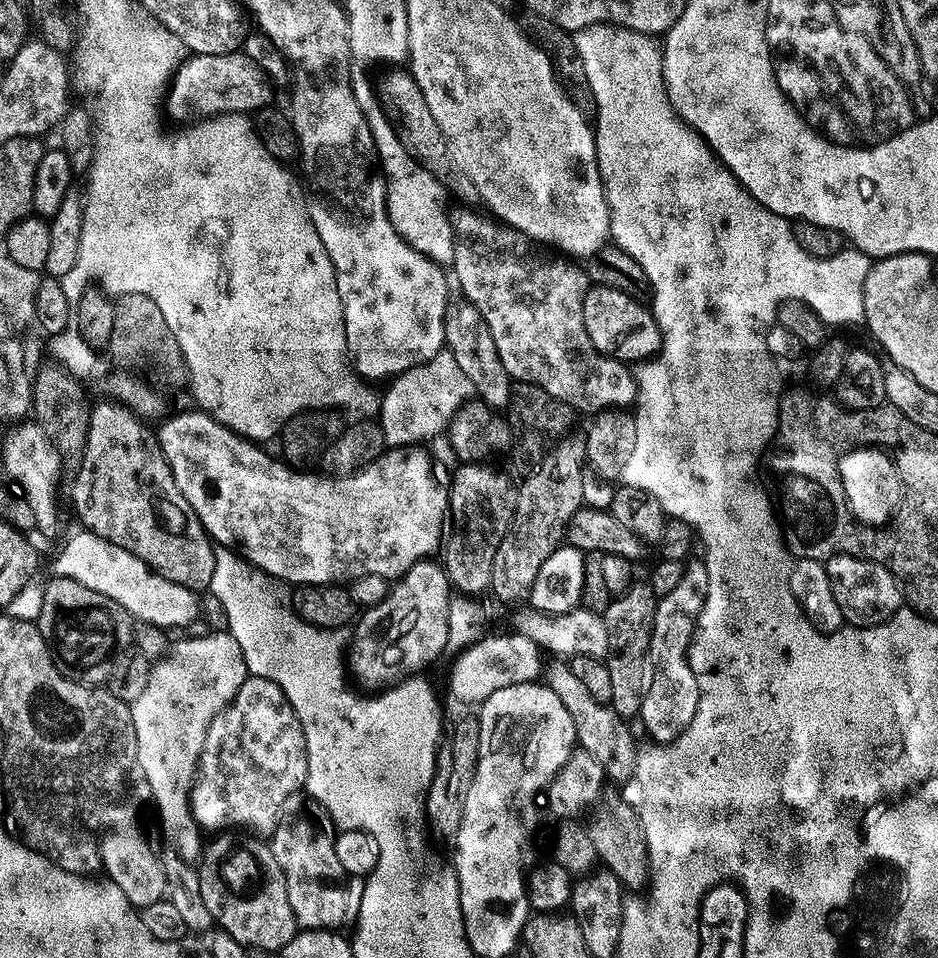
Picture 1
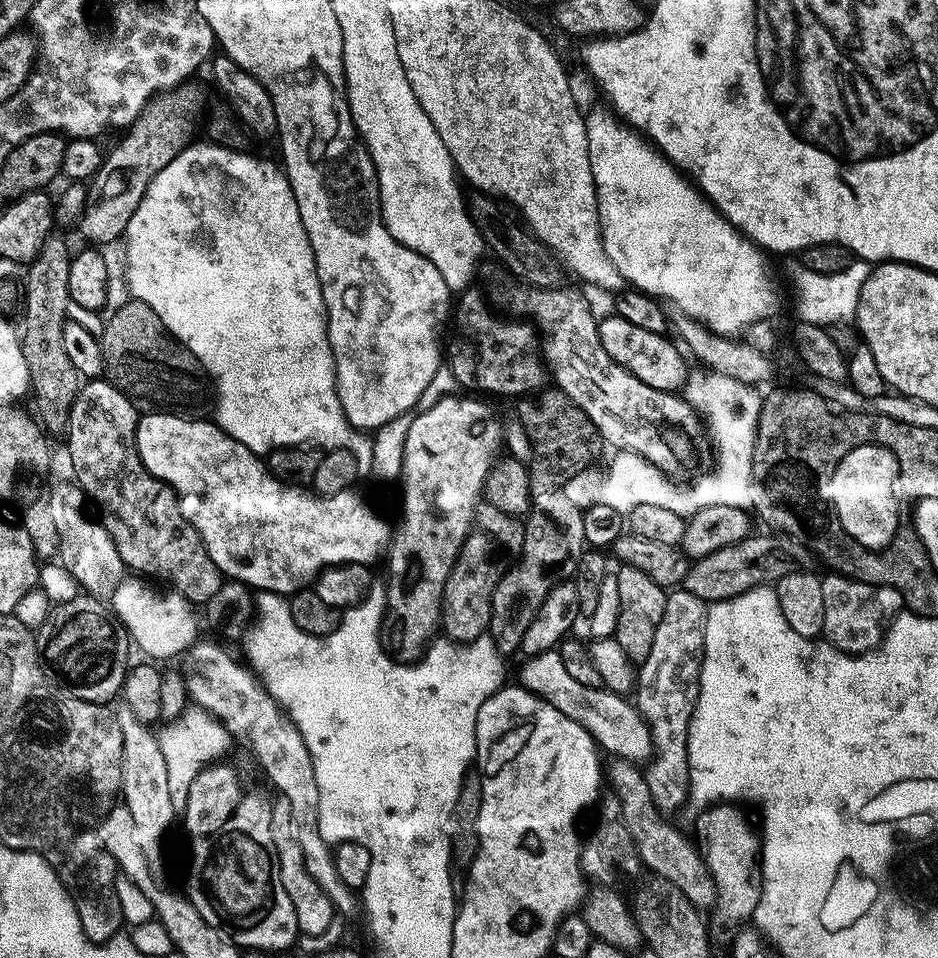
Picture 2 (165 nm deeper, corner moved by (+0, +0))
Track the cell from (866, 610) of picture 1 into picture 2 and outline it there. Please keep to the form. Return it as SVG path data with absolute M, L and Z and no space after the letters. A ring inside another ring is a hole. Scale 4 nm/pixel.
M830 575L822 579L822 602L826 606L823 635L828 636L827 643L845 654L867 654L881 647L893 620L905 607L898 590L863 584L851 576Z

